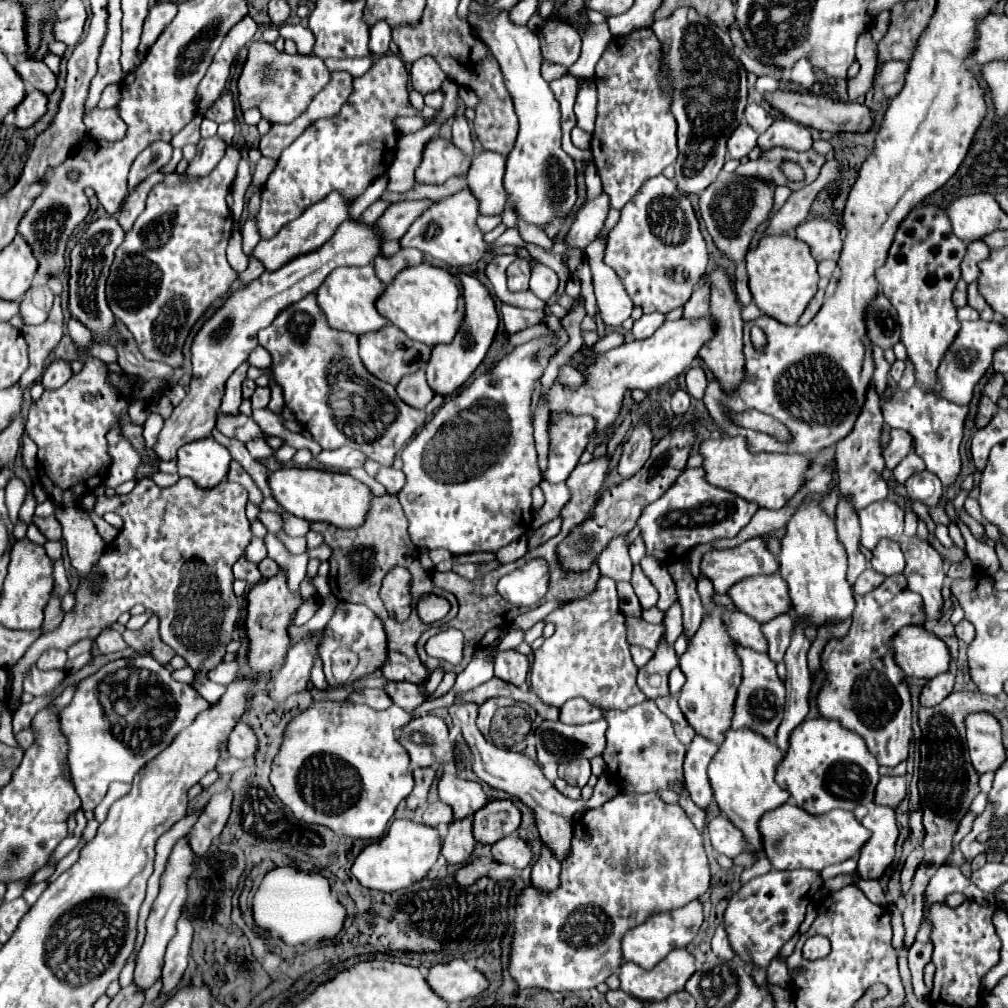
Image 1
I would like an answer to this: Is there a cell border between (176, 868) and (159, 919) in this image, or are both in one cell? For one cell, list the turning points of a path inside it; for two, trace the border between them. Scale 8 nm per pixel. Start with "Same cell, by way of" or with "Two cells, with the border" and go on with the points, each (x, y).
Same cell, by way of (169, 895)

